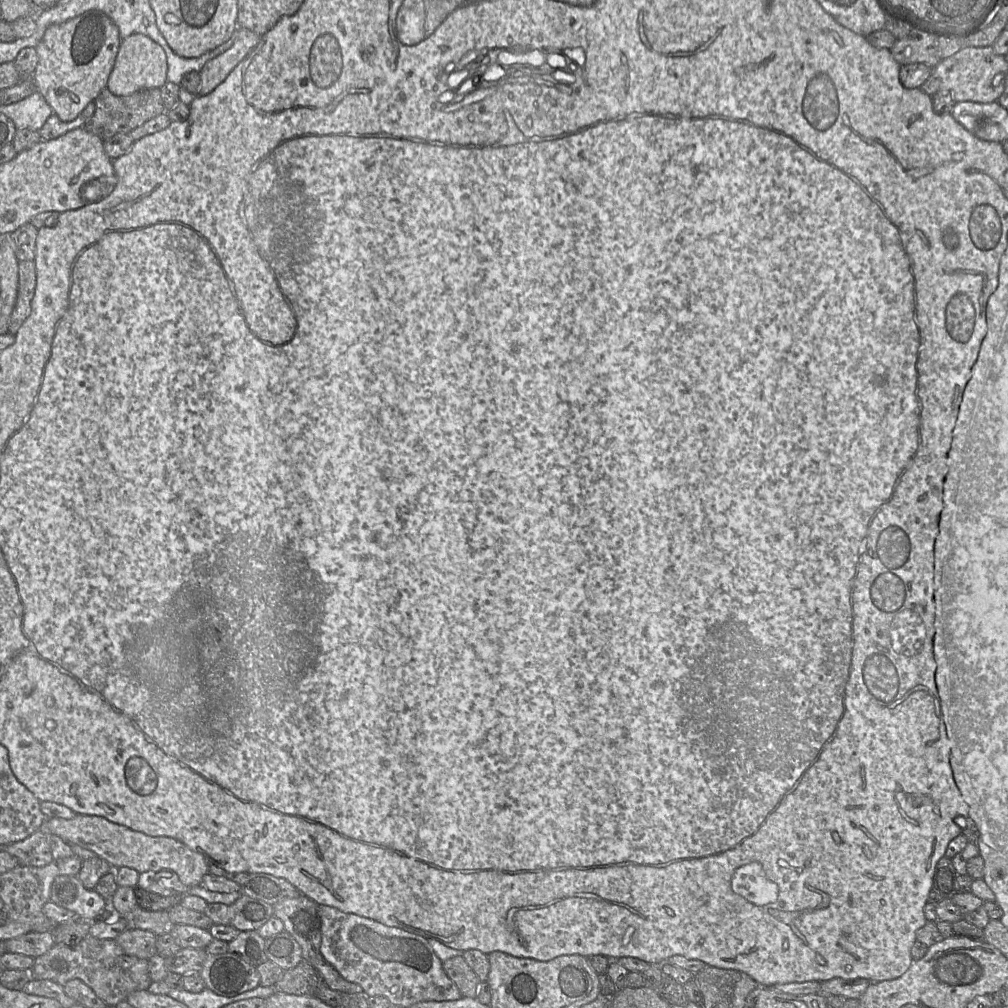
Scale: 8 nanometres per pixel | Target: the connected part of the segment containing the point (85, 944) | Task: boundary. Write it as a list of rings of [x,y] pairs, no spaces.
[[[91,935],[73,947],[54,944],[48,952],[34,959],[29,973],[31,979],[52,980],[62,986],[72,979],[79,979],[108,1006],[125,1001],[134,991],[148,990],[152,982],[148,959],[127,955],[114,939],[98,939]]]

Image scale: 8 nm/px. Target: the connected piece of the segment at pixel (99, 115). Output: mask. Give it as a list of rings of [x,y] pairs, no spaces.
[[[104,88],[94,100],[95,112],[83,128],[102,140],[116,134],[126,134],[143,125],[146,121],[166,112],[160,88],[137,91],[126,96],[118,96]]]

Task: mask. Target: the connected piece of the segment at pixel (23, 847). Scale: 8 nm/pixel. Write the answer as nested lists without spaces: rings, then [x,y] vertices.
[[[39,829],[21,841],[5,845],[4,850],[22,866],[44,867],[53,861],[48,836]]]

